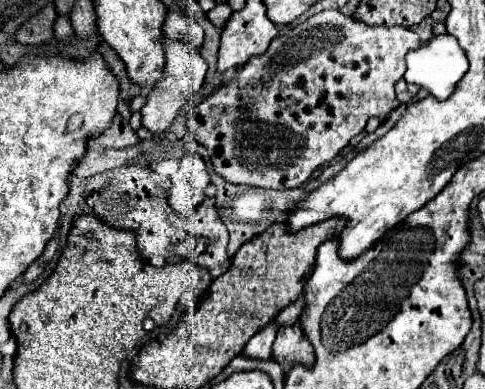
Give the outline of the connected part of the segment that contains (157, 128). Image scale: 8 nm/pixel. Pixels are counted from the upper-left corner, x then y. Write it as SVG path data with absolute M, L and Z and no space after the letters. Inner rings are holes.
M165 38L163 44L165 44L165 58L167 58L165 74L155 84L155 88L149 90L147 104L141 110L141 116L143 116L141 124L147 130L151 130L153 134L165 132L173 124L177 112L183 106L193 102L191 96L195 96L201 90L201 86L205 82L205 74L207 74L207 62L201 58L199 52L193 52L191 48L185 48L185 44L173 44L173 40L169 40L169 38Z

